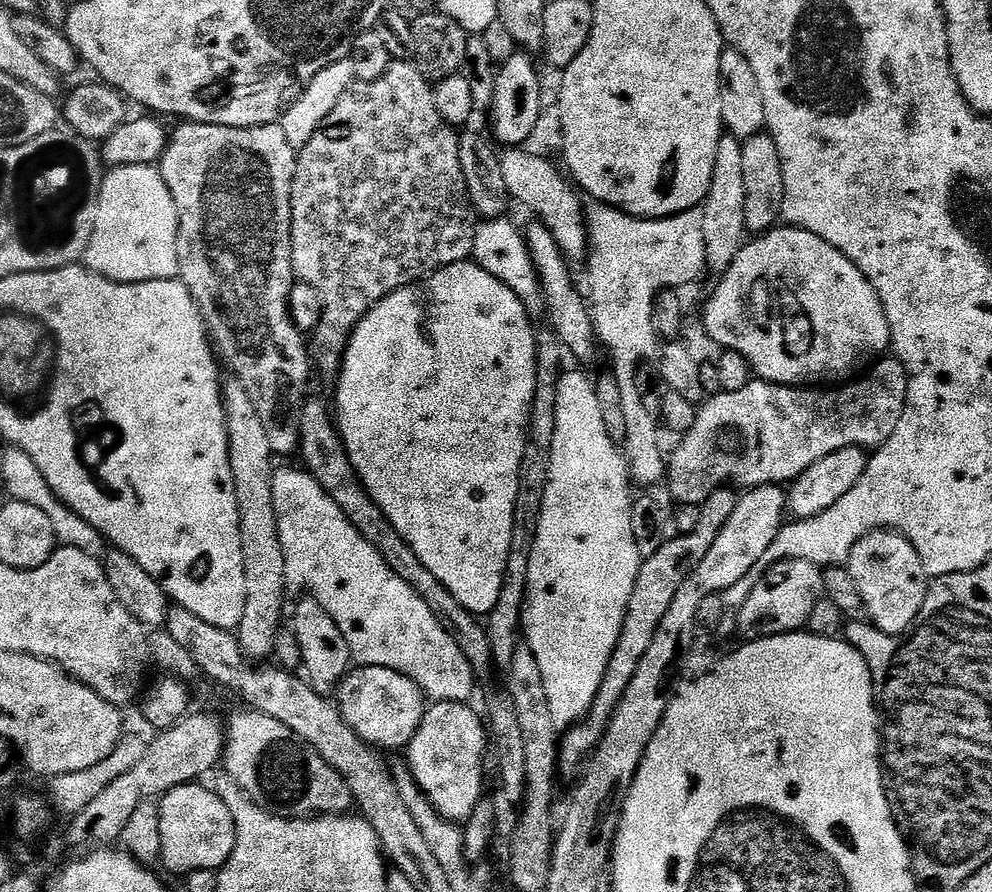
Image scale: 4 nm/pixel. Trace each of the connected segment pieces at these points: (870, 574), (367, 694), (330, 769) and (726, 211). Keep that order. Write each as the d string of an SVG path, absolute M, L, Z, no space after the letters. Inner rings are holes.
M873 534L860 538L852 548L846 567L860 590L872 625L898 638L919 621L930 577L913 544L904 536ZM888 586L896 586L896 592L888 592Z
M382 666L357 667L349 671L339 685L339 696L338 707L345 722L358 738L376 750L407 749L424 721L426 697L423 690L410 678L406 678L406 674L398 674L398 670Z
M287 729L286 736L276 738L270 746L274 754L270 780L266 782L264 798L256 803L273 816L283 816L289 820L338 816L349 811L354 801L350 786L334 766L330 766L319 756L303 738L296 736L294 730Z
M728 134L721 139L708 199L702 205L704 209L702 238L706 238L706 268L709 273L727 272L746 243L746 186L742 174L743 153L741 141L735 136Z

